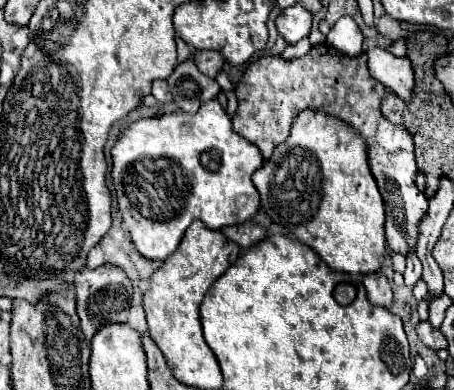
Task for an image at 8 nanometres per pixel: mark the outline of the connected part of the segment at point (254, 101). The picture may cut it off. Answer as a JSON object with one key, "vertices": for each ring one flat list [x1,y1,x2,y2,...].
{"vertices":[[326,43,314,45,304,57,292,59,292,61,286,61,278,55,260,57,260,59,252,61,246,67,242,79,236,85,238,109,232,117,232,127,246,141,258,145,264,159,270,159,274,147,282,145,282,141,286,141,286,137,290,135,290,125,292,125,294,117,298,113,302,113,304,109,322,109,324,113,334,115,334,117,342,119,346,125,350,125,352,129,356,129,362,135,362,139,366,141,370,171,372,171,372,175,378,183,378,189,382,193,382,199,384,199,384,207,386,207,386,241,396,253,406,255,410,249,416,247,418,221,424,217,428,203,426,203,426,195,414,183,416,171,418,171,416,169,416,157,414,157,414,139,410,137,406,127,394,125,382,115,380,103,382,103,382,97,386,97,386,87,370,75,366,61,368,61,366,53,358,55,358,57,348,57,348,55,340,53,336,47,330,47]]}

